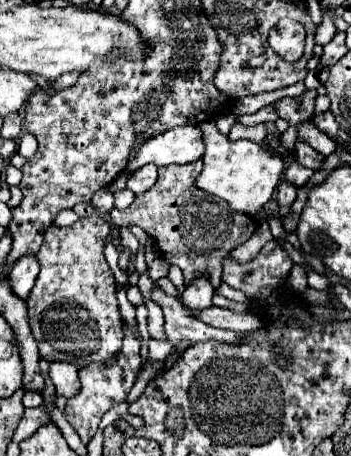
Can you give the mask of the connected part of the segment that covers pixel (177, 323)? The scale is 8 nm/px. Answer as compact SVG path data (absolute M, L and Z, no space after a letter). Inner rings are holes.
M158 286L152 290L152 300L158 302L164 310L164 334L166 334L166 340L172 344L178 344L184 338L190 342L204 342L212 338L218 342L228 342L228 344L240 342L240 336L236 332L212 328L204 324L202 320L190 316L188 310L182 308L178 298L166 296Z

